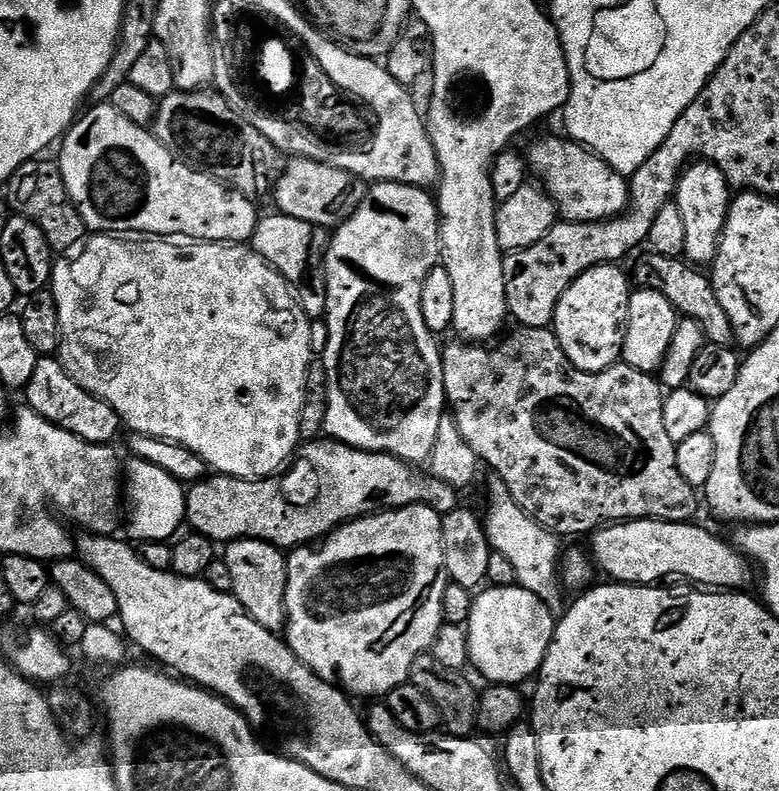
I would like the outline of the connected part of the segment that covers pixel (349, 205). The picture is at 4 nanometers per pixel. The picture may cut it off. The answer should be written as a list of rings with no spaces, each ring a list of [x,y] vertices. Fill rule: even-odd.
[[[296,156],[280,172],[280,177],[275,177],[276,204],[279,215],[298,218],[302,222],[310,222],[317,230],[335,229],[344,223],[345,213],[351,214],[364,197],[365,185],[354,182],[351,172],[338,170],[329,164],[323,164],[317,160],[311,160],[305,156]],[[345,208],[345,213],[340,211]]]

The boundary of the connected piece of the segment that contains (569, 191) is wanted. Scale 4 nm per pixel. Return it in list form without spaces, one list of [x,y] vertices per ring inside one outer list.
[[[548,136],[545,140],[536,140],[532,149],[526,152],[526,164],[538,179],[544,180],[542,187],[556,203],[556,211],[561,221],[570,224],[593,224],[599,220],[613,220],[626,211],[630,203],[630,184],[620,172],[616,172],[600,156],[588,151],[583,144],[577,144],[571,138],[559,140],[556,136]]]

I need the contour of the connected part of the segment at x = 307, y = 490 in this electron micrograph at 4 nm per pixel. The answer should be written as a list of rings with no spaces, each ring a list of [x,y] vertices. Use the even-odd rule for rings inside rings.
[[[331,438],[319,439],[313,444],[305,443],[295,453],[290,467],[279,478],[239,480],[233,476],[212,474],[195,481],[186,492],[186,520],[189,525],[192,523],[191,531],[208,536],[213,542],[265,540],[267,544],[275,544],[281,550],[291,550],[311,545],[349,520],[371,516],[373,512],[424,504],[443,514],[458,507],[457,489],[431,474],[423,472],[423,476],[420,470],[406,460],[399,460],[397,456],[385,452],[364,452],[361,448],[351,448]]]

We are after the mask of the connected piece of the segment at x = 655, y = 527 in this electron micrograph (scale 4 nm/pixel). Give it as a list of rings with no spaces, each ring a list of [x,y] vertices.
[[[625,520],[596,529],[591,533],[592,548],[590,555],[597,569],[605,572],[609,581],[618,584],[639,584],[641,586],[656,586],[667,576],[685,576],[685,581],[708,590],[744,590],[748,579],[753,579],[754,572],[750,567],[748,557],[744,556],[727,539],[715,536],[704,528],[699,528],[696,522],[675,524],[669,520]]]

